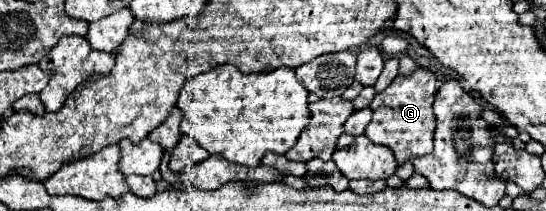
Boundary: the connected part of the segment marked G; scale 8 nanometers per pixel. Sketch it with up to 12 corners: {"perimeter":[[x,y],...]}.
{"perimeter":[[419,67],[371,103],[365,135],[399,165],[431,153],[437,79]]}

